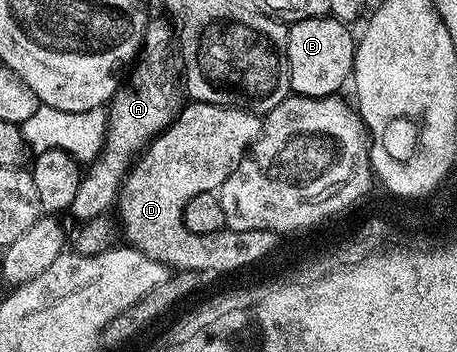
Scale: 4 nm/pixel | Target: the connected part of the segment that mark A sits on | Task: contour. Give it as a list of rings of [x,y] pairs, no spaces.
[[[148,22],[142,48],[130,68],[131,80],[116,90],[106,108],[107,129],[103,136],[103,148],[100,149],[99,156],[91,160],[79,180],[77,197],[73,197],[73,205],[69,209],[77,220],[107,215],[110,207],[112,210],[116,206],[121,184],[140,151],[175,122],[175,117],[181,110],[181,87],[180,84],[178,87],[171,83],[171,39],[173,43],[173,27],[170,22]]]

